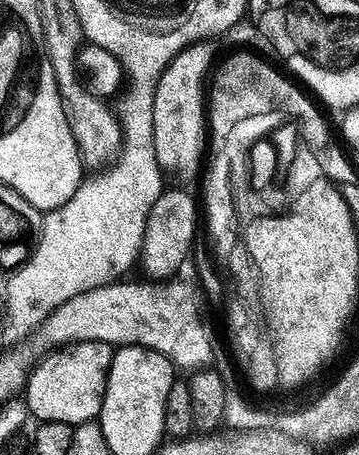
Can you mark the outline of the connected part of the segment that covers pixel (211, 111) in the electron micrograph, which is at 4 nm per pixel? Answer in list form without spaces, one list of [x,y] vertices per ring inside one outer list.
[[[242,50],[226,57],[217,65],[210,80],[207,99],[208,134],[223,134],[246,114],[281,108],[284,110],[312,110],[302,98],[306,92],[280,68],[252,52]]]

